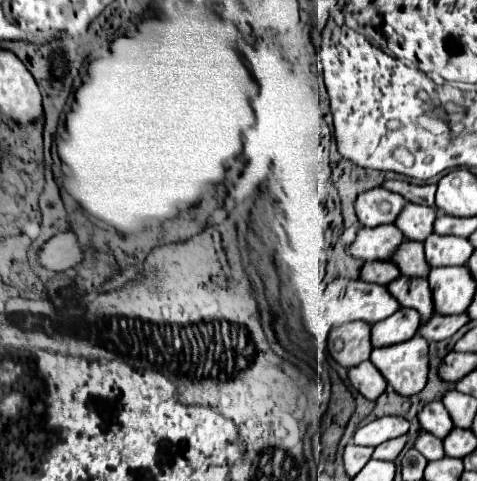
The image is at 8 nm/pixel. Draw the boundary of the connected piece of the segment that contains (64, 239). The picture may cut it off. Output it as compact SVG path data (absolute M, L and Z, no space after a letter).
M66 231L48 239L36 253L38 263L50 271L66 271L82 261L76 235Z

